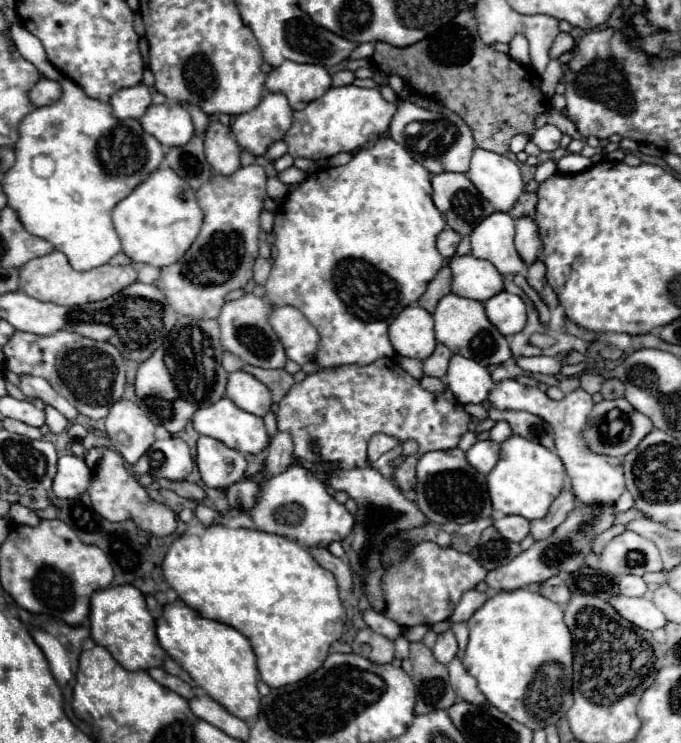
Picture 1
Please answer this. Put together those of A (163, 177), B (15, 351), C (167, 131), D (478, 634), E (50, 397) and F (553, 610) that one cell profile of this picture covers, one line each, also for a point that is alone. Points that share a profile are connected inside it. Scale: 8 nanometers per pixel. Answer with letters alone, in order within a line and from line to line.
A
B
C
D F
E

